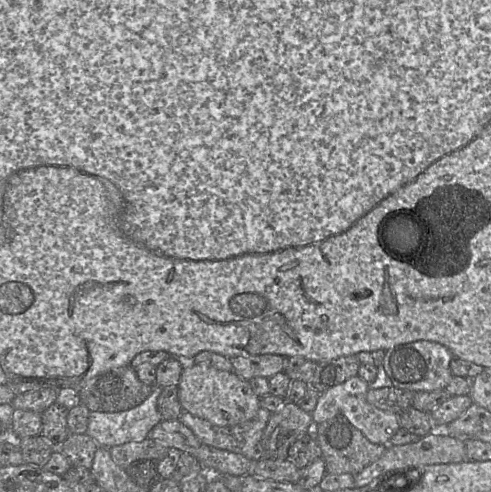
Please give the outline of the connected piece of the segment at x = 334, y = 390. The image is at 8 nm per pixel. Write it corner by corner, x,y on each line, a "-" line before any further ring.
357,375
321,393
316,408
311,413
314,425
336,416
344,416
370,442
379,445
389,445
391,438
400,428
399,413
387,412
370,404
367,401
367,392
369,389
369,384

